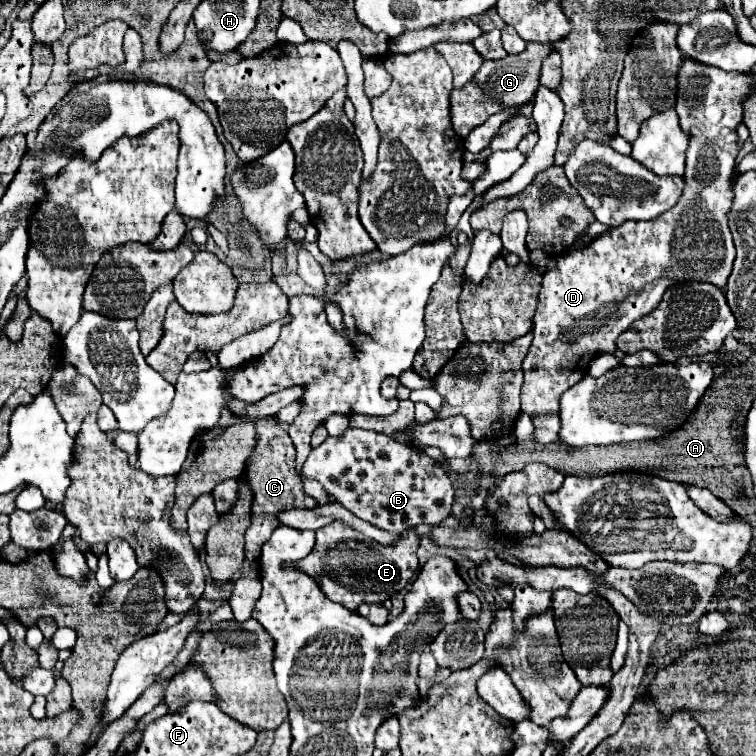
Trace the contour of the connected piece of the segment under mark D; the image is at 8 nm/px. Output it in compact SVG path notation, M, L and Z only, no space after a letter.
M682 57L676 95L676 113L680 117L682 131L690 137L686 151L686 189L678 205L652 221L628 221L620 227L610 227L608 233L594 239L584 251L568 251L558 259L554 271L544 273L538 311L534 315L534 341L524 357L522 373L522 413L526 415L560 415L560 395L578 383L588 369L588 363L600 353L614 353L616 339L636 319L650 315L664 295L664 291L676 283L712 283L720 289L732 273L734 243L728 229L726 213L732 203L730 179L736 167L736 127L742 123L744 99L752 91L752 73L730 73L718 67L696 63L696 59Z

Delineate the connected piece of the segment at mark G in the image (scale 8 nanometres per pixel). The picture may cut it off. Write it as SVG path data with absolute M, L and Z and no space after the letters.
M528 43L528 47L518 55L508 55L498 61L484 61L470 83L452 91L450 113L456 135L466 137L474 127L482 125L486 117L498 113L502 107L528 103L540 85L540 65L550 51L554 51L554 47L548 43Z

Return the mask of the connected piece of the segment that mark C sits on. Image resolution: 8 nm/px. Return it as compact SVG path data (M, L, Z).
M272 415L264 419L252 419L252 421L256 429L256 447L252 449L250 459L246 461L246 481L252 487L254 499L251 506L251 525L246 531L246 547L244 547L246 561L254 561L260 555L260 547L278 527L276 515L280 511L286 511L292 507L310 507L312 503L312 499L306 497L302 489L302 479L298 479L296 475L296 467L294 467L296 449L289 435L282 429L282 425Z

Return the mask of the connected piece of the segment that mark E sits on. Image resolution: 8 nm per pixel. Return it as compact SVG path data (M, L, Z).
M332 525L332 529L328 529L328 535L324 535L326 531L320 529L316 533L316 545L312 553L302 561L284 563L282 567L298 569L314 577L326 597L330 597L334 603L344 605L350 611L354 611L360 603L384 603L386 599L394 597L398 591L406 589L412 583L420 567L416 557L420 535L404 535L402 541L382 547L370 539L354 541L350 539L350 535L338 533L340 527L342 525Z

